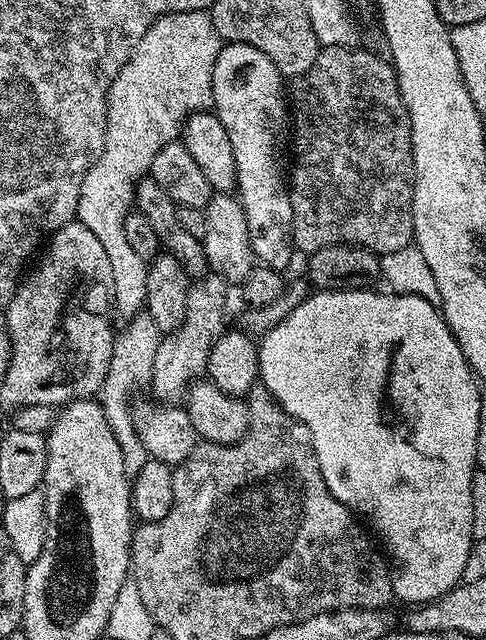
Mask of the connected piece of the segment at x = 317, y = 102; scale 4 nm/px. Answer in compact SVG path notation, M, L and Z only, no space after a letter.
M327 45L319 52L316 63L312 63L312 67L308 67L308 71L304 75L293 78L292 85L294 90L289 90L288 97L292 102L292 161L294 157L294 173L289 174L288 188L290 190L290 202L292 203L292 223L294 224L294 248L299 254L309 255L320 251L324 247L332 247L333 245L359 245L365 249L372 250L376 254L391 253L392 251L400 251L400 247L408 247L414 239L414 220L412 219L412 199L414 198L414 152L412 151L412 127L410 126L410 116L404 107L404 99L400 95L400 87L398 86L398 77L394 74L393 64L385 56L377 57L374 53L357 53L354 47L344 45Z

